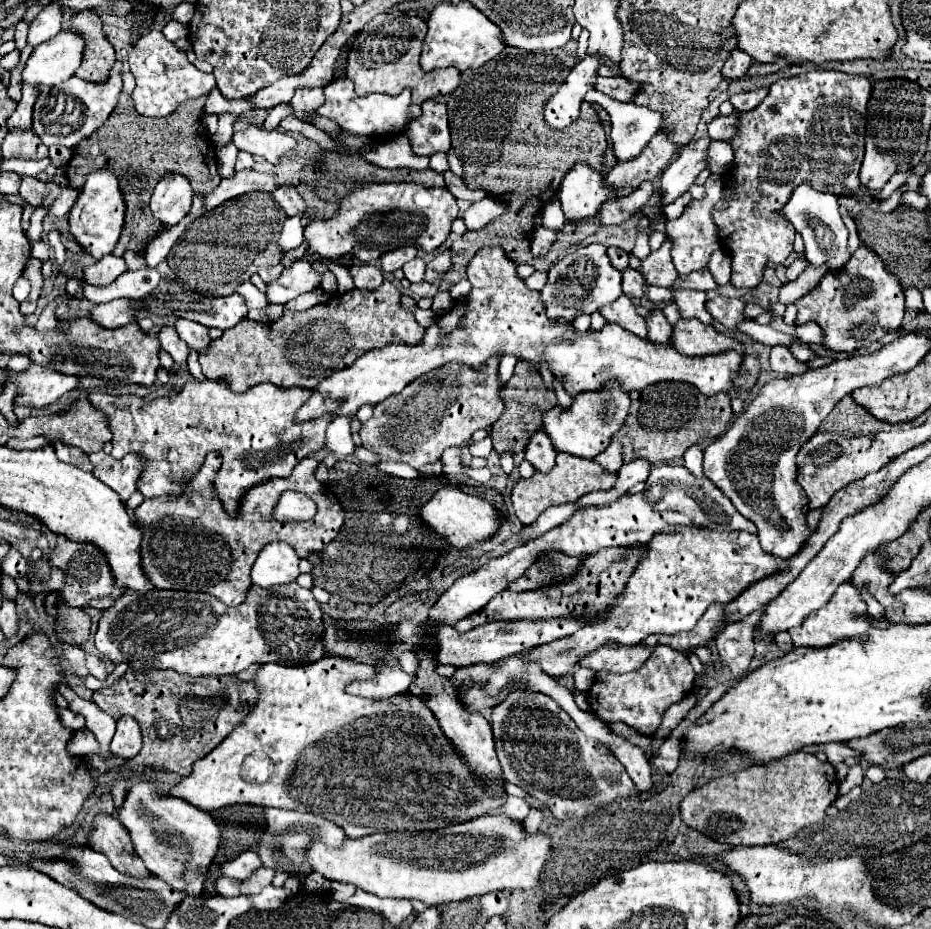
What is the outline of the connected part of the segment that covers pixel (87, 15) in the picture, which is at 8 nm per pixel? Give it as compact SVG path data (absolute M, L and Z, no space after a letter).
M79 10L71 16L69 26L85 42L83 64L75 76L89 82L105 82L111 66L115 64L115 48L103 34L103 20L95 10Z

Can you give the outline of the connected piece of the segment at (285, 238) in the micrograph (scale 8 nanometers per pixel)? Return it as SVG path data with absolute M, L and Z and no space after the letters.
M303 212L297 214L297 216L291 216L285 220L283 224L283 230L281 230L281 238L279 238L279 248L283 252L289 252L297 246L297 224L303 220Z

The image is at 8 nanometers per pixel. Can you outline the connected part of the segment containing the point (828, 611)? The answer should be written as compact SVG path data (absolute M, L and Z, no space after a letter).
M843 582L837 586L835 594L827 602L825 608L813 612L805 618L805 622L797 628L791 628L791 640L795 646L829 646L829 642L835 642L839 638L867 638L867 626L869 622L857 618L857 614L867 612L867 604L863 602L859 590L855 590L853 582Z

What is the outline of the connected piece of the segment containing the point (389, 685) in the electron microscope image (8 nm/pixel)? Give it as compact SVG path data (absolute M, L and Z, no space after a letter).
M377 664L375 670L379 672L377 678L373 680L363 680L363 682L353 682L349 686L349 694L357 694L363 698L373 698L373 700L385 700L397 694L403 694L409 690L413 684L413 676L405 674L399 666L389 666L389 664Z

